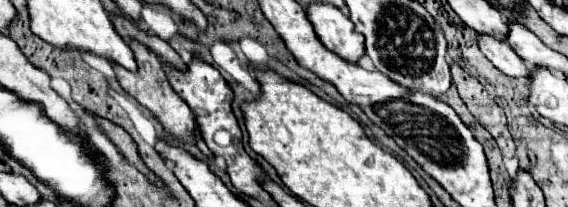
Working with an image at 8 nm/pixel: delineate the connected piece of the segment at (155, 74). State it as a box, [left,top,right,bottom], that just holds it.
[112,39,196,143]

